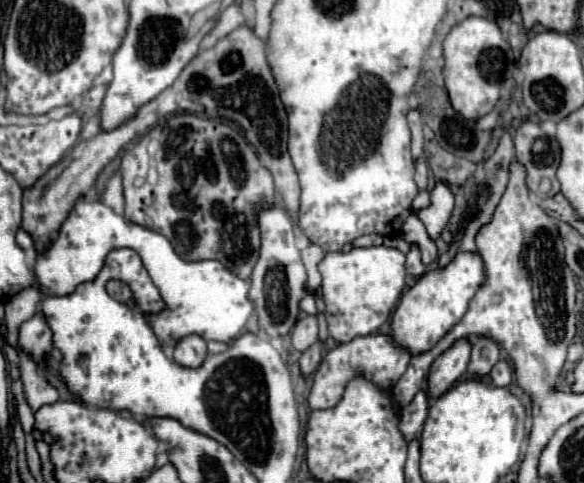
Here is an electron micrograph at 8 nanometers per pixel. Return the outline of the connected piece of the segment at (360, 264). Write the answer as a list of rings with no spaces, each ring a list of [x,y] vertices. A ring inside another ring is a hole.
[[[388,246],[352,248],[350,252],[330,252],[320,262],[322,296],[330,336],[342,344],[356,336],[376,332],[396,308],[406,284],[406,256]]]

